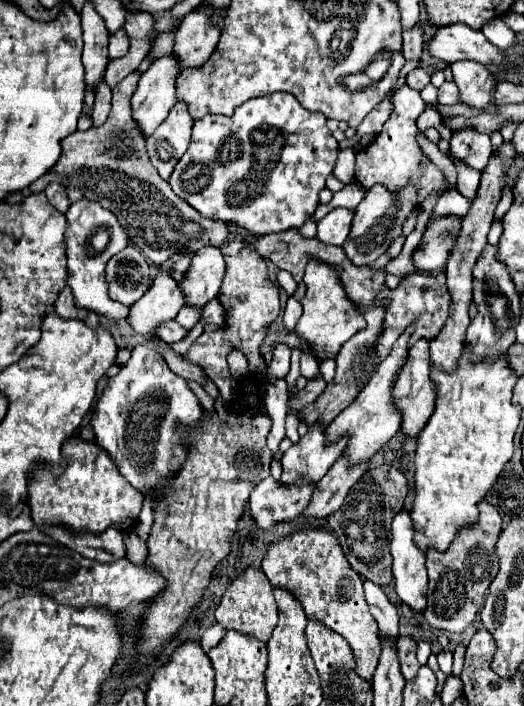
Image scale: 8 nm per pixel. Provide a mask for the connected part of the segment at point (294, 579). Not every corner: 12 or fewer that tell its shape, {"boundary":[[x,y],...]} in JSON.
{"boundary":[[308,526],[262,570],[354,650],[372,680],[378,628],[338,536]]}

